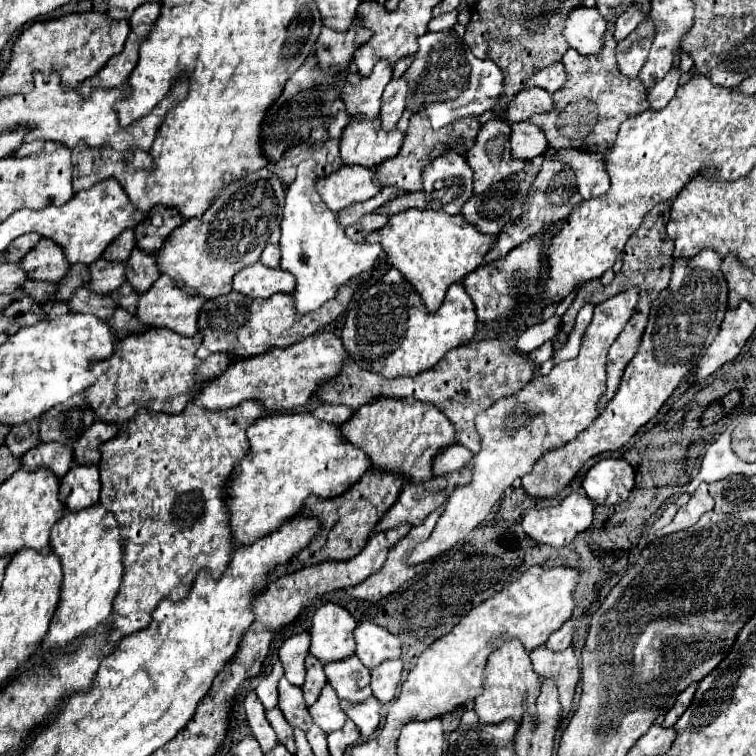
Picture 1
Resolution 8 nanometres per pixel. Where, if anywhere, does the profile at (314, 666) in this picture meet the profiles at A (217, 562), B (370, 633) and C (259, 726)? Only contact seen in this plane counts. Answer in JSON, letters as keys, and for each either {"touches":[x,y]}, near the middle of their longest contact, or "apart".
{"A":"apart","B":"apart","C":"apart"}

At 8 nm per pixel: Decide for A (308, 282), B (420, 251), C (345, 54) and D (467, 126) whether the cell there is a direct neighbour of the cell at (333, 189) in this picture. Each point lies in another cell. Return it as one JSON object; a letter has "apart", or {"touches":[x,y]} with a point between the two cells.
{"A":{"touches":[321,199]},"B":"apart","C":"apart","D":{"touches":[374,179]}}

